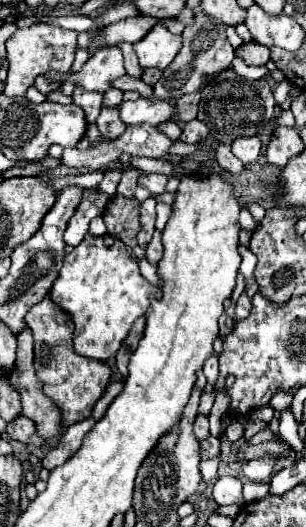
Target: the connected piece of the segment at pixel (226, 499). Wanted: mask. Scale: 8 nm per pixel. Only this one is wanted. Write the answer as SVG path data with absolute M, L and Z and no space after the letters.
M220 477L214 483L214 501L218 505L242 505L242 483L236 477Z

